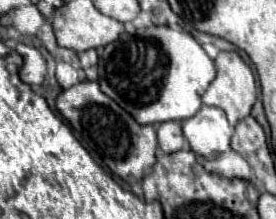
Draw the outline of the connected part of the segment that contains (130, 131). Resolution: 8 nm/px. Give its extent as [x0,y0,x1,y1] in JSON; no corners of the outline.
[56,81,156,185]

